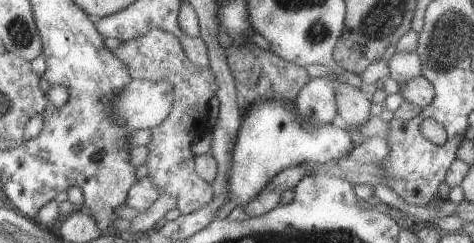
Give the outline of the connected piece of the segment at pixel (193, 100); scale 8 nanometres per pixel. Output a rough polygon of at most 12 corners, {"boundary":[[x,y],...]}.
{"boundary":[[153,30],[115,51],[135,80],[175,83],[149,176],[183,214],[215,199],[193,145],[210,132],[214,68]]}

